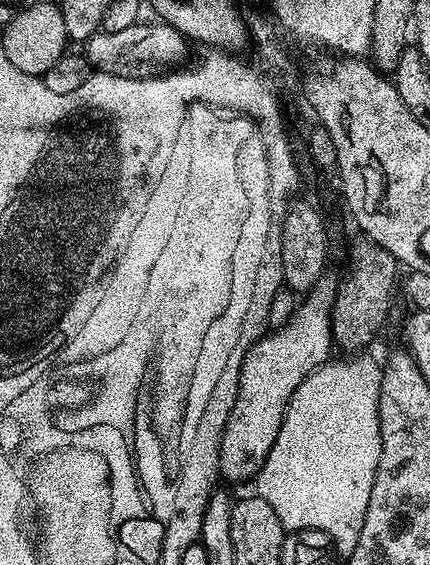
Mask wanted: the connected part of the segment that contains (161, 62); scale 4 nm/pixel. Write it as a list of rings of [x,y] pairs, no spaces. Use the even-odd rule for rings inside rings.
[[[139,22],[128,26],[128,30],[115,32],[97,31],[84,44],[86,63],[94,72],[112,74],[120,78],[147,80],[149,76],[161,76],[177,69],[186,56],[188,41],[171,24]]]

